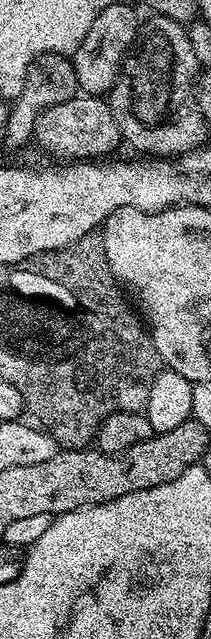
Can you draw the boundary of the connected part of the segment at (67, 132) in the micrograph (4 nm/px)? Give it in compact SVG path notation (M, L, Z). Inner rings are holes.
M77 96L62 104L54 104L50 108L46 108L38 116L32 136L35 145L40 145L46 153L53 154L56 158L68 158L64 160L80 160L83 158L96 160L101 156L109 155L106 153L114 149L116 145L121 145L122 142L118 124L110 112L107 101L100 96Z

